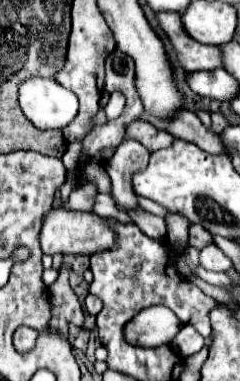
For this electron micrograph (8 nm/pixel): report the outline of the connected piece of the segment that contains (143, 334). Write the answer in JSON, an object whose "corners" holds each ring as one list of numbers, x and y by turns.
{"corners":[[165,305,147,307,125,325,125,339,137,347,169,345,181,327,181,321]]}

